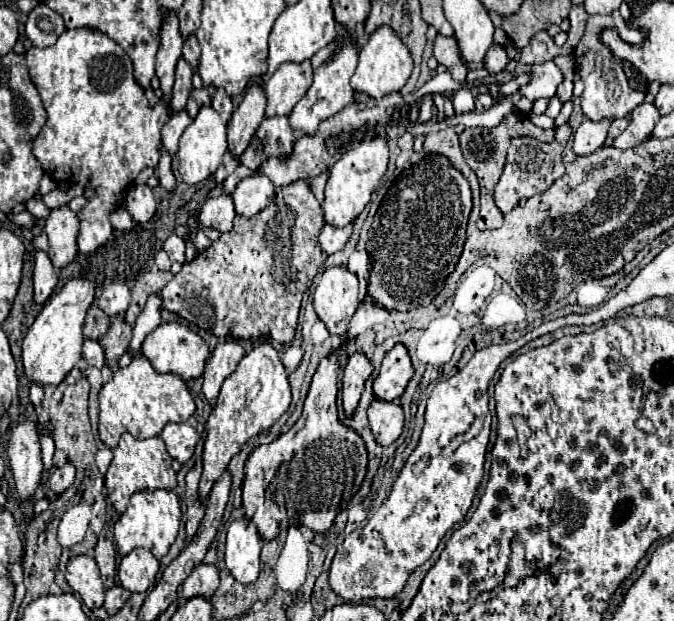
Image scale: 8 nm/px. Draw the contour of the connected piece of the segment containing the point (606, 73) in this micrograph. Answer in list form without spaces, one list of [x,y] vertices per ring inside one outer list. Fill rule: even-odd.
[[[614,10],[614,14],[594,14],[588,18],[586,22],[586,30],[584,30],[584,36],[582,40],[578,42],[576,50],[574,50],[574,60],[576,60],[576,66],[578,66],[578,74],[580,78],[584,80],[584,92],[582,92],[582,110],[584,114],[598,122],[602,118],[624,118],[626,114],[630,114],[638,104],[643,103],[646,91],[632,90],[630,84],[628,84],[628,78],[624,76],[624,70],[620,66],[620,62],[612,56],[610,48],[602,44],[600,40],[600,32],[604,28],[616,28],[620,32],[620,38],[626,40],[629,44],[640,44],[644,40],[644,32],[642,30],[635,29],[628,26],[624,22],[624,18],[620,16],[618,10]],[[614,102],[614,108],[610,108]]]

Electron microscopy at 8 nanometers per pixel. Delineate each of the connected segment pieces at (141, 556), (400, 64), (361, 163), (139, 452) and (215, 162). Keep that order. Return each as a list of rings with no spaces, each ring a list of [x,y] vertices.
[[[136,548],[122,558],[118,566],[118,578],[122,588],[130,592],[146,592],[158,574],[158,560],[152,552]]]
[[[380,26],[370,38],[368,42],[360,48],[358,52],[358,68],[350,80],[350,86],[354,88],[354,92],[366,94],[370,98],[382,98],[386,94],[398,92],[408,76],[412,72],[412,56],[408,52],[408,48],[404,46],[404,42],[394,34],[394,30],[390,26]]]
[[[374,138],[370,142],[362,142],[348,150],[332,168],[324,190],[324,202],[322,202],[322,214],[324,222],[332,224],[336,228],[344,228],[352,220],[358,218],[358,214],[364,210],[364,206],[370,202],[370,196],[374,188],[378,186],[382,174],[386,172],[388,164],[388,144],[382,138]]]
[[[124,432],[120,438],[120,444],[114,448],[114,460],[112,460],[106,480],[104,480],[112,506],[122,514],[128,506],[130,496],[138,490],[146,490],[146,488],[174,490],[176,488],[176,472],[172,470],[170,462],[172,462],[172,458],[160,436],[138,440],[132,434]]]
[[[212,106],[200,108],[198,116],[194,118],[194,122],[184,130],[182,138],[180,138],[180,148],[178,148],[178,170],[180,176],[186,184],[198,184],[202,180],[206,180],[208,176],[212,176],[216,172],[216,168],[222,164],[222,156],[228,148],[226,142],[226,124],[222,122],[222,118],[218,116],[218,112]]]

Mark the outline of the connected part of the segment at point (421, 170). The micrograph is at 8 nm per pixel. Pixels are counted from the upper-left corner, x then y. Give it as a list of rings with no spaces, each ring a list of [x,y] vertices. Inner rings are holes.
[[[426,156],[422,162],[404,170],[394,184],[388,188],[374,220],[368,230],[368,256],[370,256],[370,278],[368,296],[384,310],[408,312],[418,306],[430,304],[442,290],[446,276],[454,272],[462,246],[466,240],[466,224],[472,212],[472,192],[468,180],[458,172],[446,156]]]

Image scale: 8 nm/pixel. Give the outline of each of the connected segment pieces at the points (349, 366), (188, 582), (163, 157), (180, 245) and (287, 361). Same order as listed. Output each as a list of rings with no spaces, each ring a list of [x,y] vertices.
[[[354,352],[348,358],[348,362],[344,366],[344,378],[342,378],[342,400],[344,400],[346,416],[352,416],[354,408],[360,400],[364,382],[372,374],[372,370],[374,370],[372,362],[362,352]]]
[[[198,564],[182,584],[182,598],[184,600],[194,596],[212,598],[218,584],[220,584],[218,568],[214,564]]]
[[[162,146],[160,150],[160,162],[158,162],[158,180],[160,180],[160,186],[170,192],[176,188],[176,178],[174,178],[174,172],[172,172],[172,156],[166,152],[166,148]]]
[[[172,234],[172,236],[164,242],[164,250],[166,250],[166,254],[170,256],[172,262],[180,262],[180,264],[186,262],[186,256],[184,256],[184,252],[186,252],[186,242],[184,242],[184,238],[180,238],[178,234]]]
[[[290,346],[290,348],[282,354],[282,364],[284,364],[284,368],[286,368],[288,372],[294,372],[294,370],[298,368],[302,356],[304,356],[304,350],[302,350],[300,346]]]

